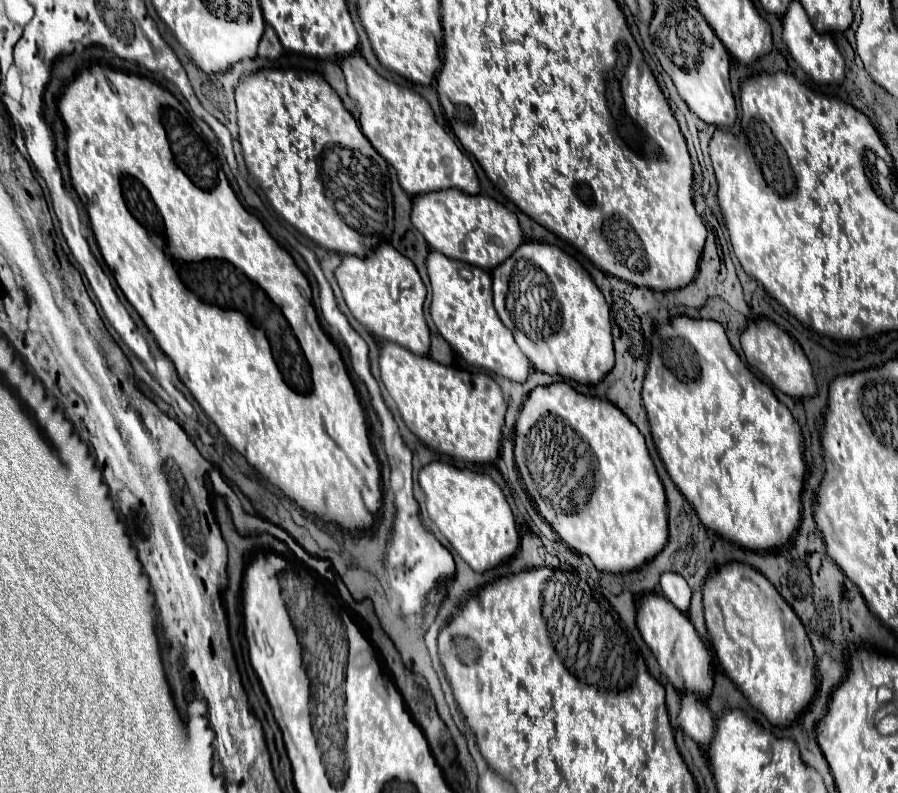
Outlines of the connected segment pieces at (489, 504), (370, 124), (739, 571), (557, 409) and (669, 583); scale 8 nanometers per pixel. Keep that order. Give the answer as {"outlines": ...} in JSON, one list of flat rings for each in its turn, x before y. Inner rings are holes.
{"outlines":[[[433,461,419,471,419,485,427,495,427,511,431,521,473,571,481,573,493,569,517,551,519,535,511,507,499,485,489,475]],[[347,55,339,65,345,73,349,95,359,105,359,125,363,135,375,151,395,167,399,185,407,195,415,197,443,189,459,189,469,195,479,193,479,181,471,161,435,121,429,103,419,93,377,75,361,55]],[[727,563,707,577,703,589,705,623,725,675,771,725,791,725,815,695,815,653,795,611,755,569]],[[563,381,551,383,547,387,533,389,533,393,529,393,525,405,521,407,521,413,519,413,517,425,515,425,515,463,517,463,517,469,521,473,521,479,525,481,527,493,529,493,531,501,535,503,537,511,541,513,541,517,545,517,545,521,553,527,553,531,561,537,561,541,569,549,573,549,579,555,587,555,599,571,605,571,605,573,633,571,641,565,645,565,647,561,651,561,665,547,665,541,667,541,667,499,665,499,665,489,663,489,661,479,655,471,655,465,649,457,649,451,645,447,645,439,643,439,641,431,613,403,609,403,605,399,599,399,599,397,581,395,581,393,573,391]],[[663,573,661,575,661,591,663,595,683,613,689,609,689,599,691,599,691,589,687,581,677,575,677,573]]]}

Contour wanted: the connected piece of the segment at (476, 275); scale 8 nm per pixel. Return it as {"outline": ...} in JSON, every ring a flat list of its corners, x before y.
{"outline":[[437,251,429,253,427,271,429,271,429,279,431,279,431,289,433,289,431,317,433,317,435,327,441,333,441,337,453,347,453,351,459,353,469,365,483,367,487,371,493,371,493,373,507,377,511,381,517,381,517,383,525,383,531,373,531,361,525,357,525,353,521,353,513,335,509,333,509,329,505,329,505,325,501,323,501,319,497,317,497,313,493,309,493,293,491,293,489,273,475,265,443,257,443,253,437,253]]}

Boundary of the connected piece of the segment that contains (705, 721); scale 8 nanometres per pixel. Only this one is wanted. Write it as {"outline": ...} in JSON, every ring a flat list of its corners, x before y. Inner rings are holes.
{"outline":[[691,693,681,695,681,713,679,713,681,729,701,747,709,747,713,739,715,721,709,709,703,707,703,701]]}

